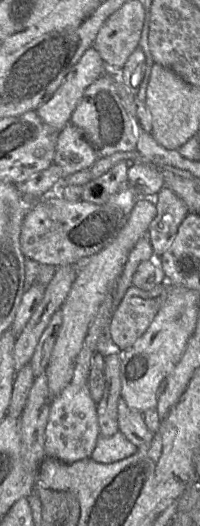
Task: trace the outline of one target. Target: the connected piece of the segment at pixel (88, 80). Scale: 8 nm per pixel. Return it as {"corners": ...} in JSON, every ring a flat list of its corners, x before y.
{"corners":[[91,46,72,67,54,95,36,109,46,125,61,131,70,123,71,116,86,88,106,73,106,64]]}

